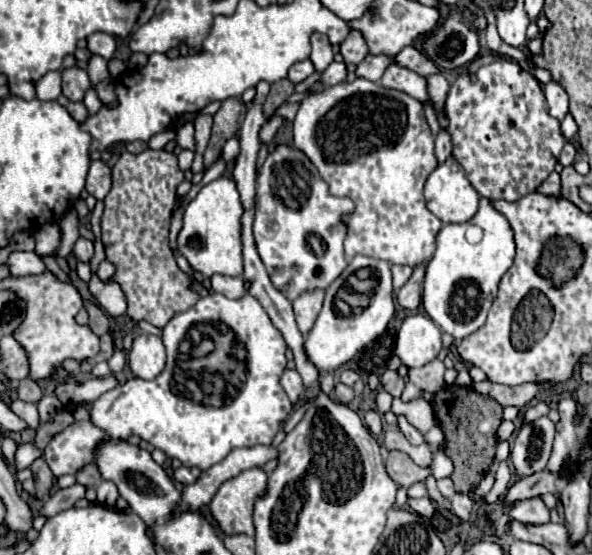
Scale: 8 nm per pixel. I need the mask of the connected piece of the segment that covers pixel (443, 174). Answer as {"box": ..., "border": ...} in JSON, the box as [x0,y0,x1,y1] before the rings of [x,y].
{"box":[425,158,479,222],"border":[[[455,158],[439,164],[425,182],[427,208],[443,222],[467,222],[479,206],[479,194]]]}

